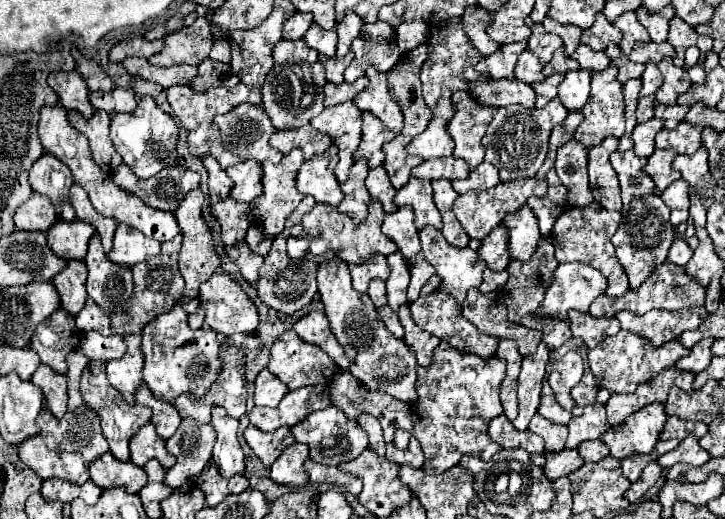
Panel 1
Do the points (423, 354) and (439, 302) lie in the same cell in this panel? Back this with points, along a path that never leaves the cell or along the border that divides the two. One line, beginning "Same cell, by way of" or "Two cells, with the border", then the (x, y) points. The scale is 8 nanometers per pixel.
Two cells, with the border (409, 304), (410, 315), (414, 323), (422, 331), (431, 333), (441, 340)

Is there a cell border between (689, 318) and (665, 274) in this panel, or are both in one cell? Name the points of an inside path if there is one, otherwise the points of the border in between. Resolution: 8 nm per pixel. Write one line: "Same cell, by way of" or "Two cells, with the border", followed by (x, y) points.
Two cells, with the border (616, 316), (624, 311), (643, 315), (651, 310), (678, 310), (704, 306)

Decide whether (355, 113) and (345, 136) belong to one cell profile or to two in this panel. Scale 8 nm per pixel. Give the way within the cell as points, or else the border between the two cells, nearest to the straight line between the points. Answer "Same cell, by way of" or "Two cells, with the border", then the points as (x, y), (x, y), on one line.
Same cell, by way of (350, 139)

